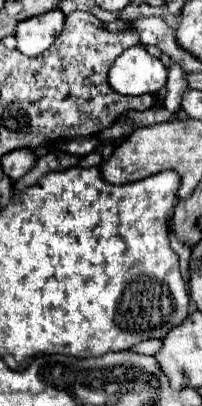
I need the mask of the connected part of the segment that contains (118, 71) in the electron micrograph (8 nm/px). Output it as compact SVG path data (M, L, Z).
M143 46L127 48L109 70L109 84L125 96L155 94L165 86L167 66L151 56Z

